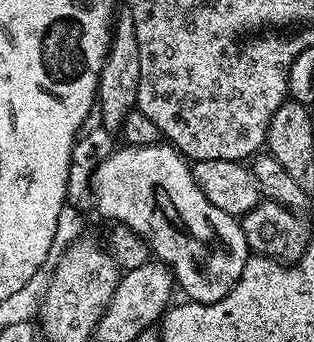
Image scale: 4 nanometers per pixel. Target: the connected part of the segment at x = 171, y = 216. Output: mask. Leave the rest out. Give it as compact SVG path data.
M157 143L117 148L95 168L91 188L95 208L112 219L111 222L126 226L147 242L159 262L172 265L173 278L189 300L199 305L218 302L233 290L234 284L241 278L250 250L239 220L206 199L193 177L191 164L171 145Z

